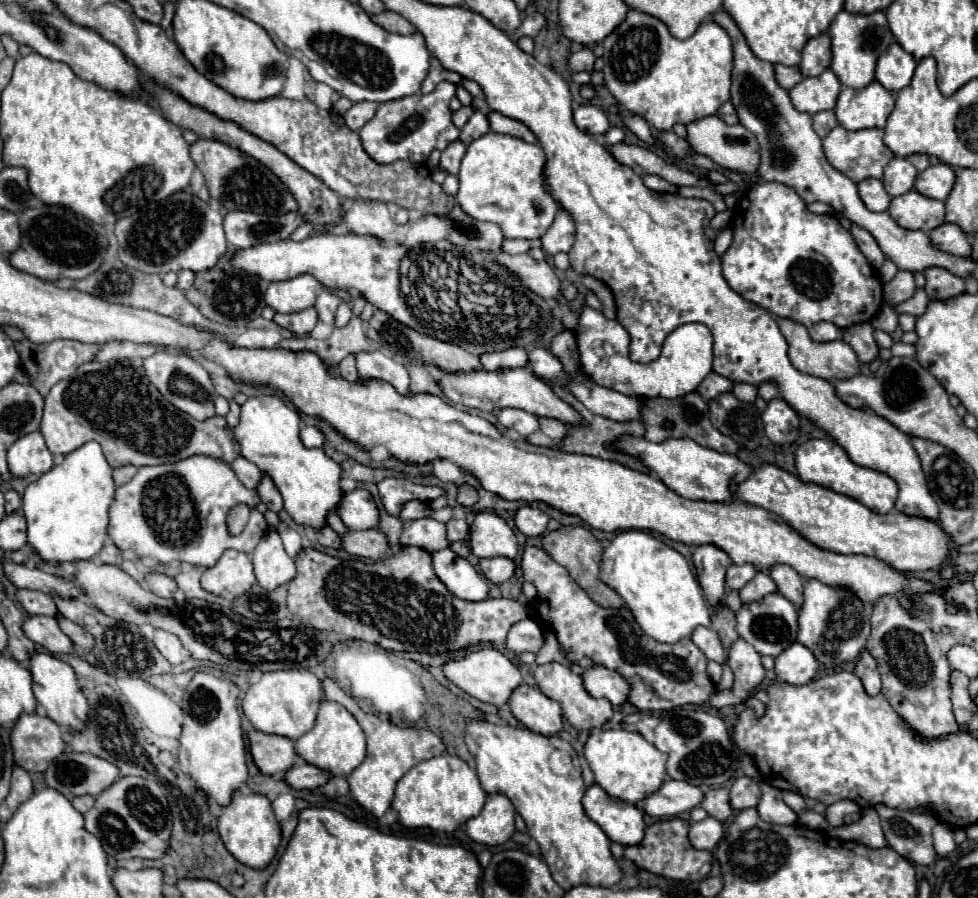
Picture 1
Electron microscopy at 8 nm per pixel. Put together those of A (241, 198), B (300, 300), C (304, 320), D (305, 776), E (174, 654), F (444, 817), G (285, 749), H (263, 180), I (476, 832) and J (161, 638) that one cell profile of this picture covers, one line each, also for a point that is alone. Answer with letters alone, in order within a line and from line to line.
A H
B
C
D
E J
F
G
I

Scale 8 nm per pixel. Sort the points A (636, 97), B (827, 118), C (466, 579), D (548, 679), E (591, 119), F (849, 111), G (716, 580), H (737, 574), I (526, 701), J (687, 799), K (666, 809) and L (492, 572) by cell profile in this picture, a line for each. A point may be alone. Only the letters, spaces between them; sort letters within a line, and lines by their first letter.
A
B
C
D
E
F
G
H
I
J K
L

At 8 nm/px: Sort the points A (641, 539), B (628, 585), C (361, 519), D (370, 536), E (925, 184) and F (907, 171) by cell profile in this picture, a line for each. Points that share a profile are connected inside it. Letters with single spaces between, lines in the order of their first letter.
A B
C
D
E
F

